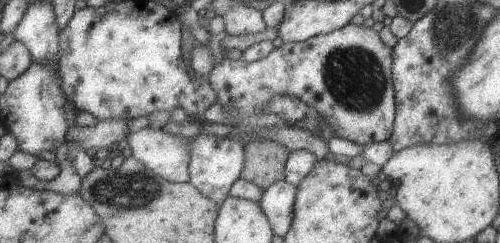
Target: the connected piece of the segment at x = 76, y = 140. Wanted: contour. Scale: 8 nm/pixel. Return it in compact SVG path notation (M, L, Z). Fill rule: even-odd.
M100 120L97 125L88 128L71 124L68 127L66 141L85 150L91 147L96 149L109 147L131 134L128 131L129 122L129 120Z

